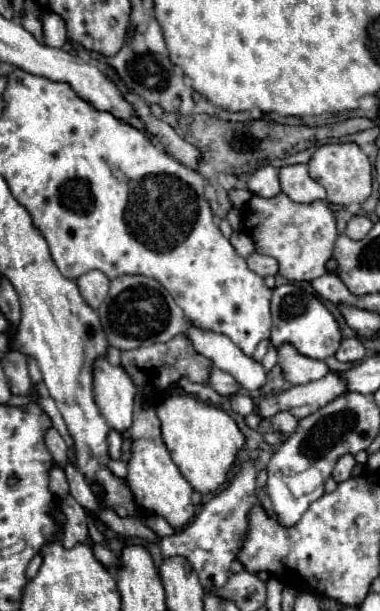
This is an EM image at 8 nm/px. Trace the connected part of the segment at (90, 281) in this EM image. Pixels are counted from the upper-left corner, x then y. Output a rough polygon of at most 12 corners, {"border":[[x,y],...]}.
{"border":[[102,272],[82,274],[76,280],[82,298],[98,308],[108,294],[108,280]]}

